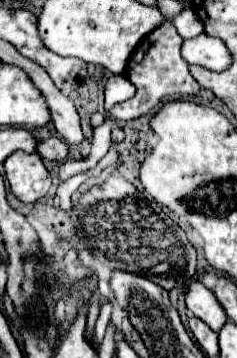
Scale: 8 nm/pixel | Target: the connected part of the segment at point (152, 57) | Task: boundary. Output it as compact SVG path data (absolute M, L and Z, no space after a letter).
M163 22L157 30L153 30L133 52L133 56L127 62L127 78L133 82L133 86L137 88L135 96L131 100L125 100L117 106L113 106L109 112L113 118L119 120L132 120L147 114L153 110L153 106L161 100L167 98L171 94L183 94L183 96L193 96L199 90L199 84L195 82L195 78L189 74L189 64L185 62L185 58L181 58L181 48L183 38L177 34L175 26L167 22Z

